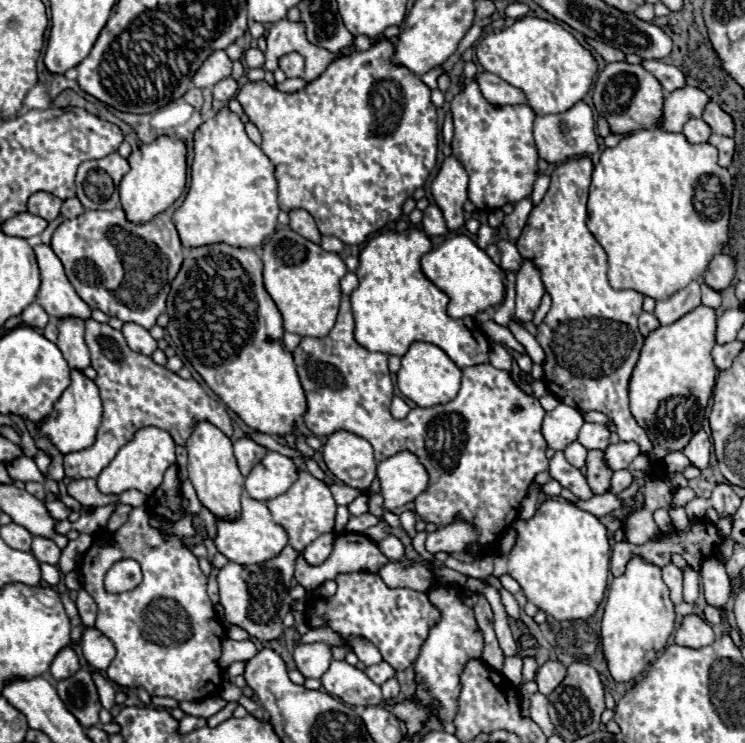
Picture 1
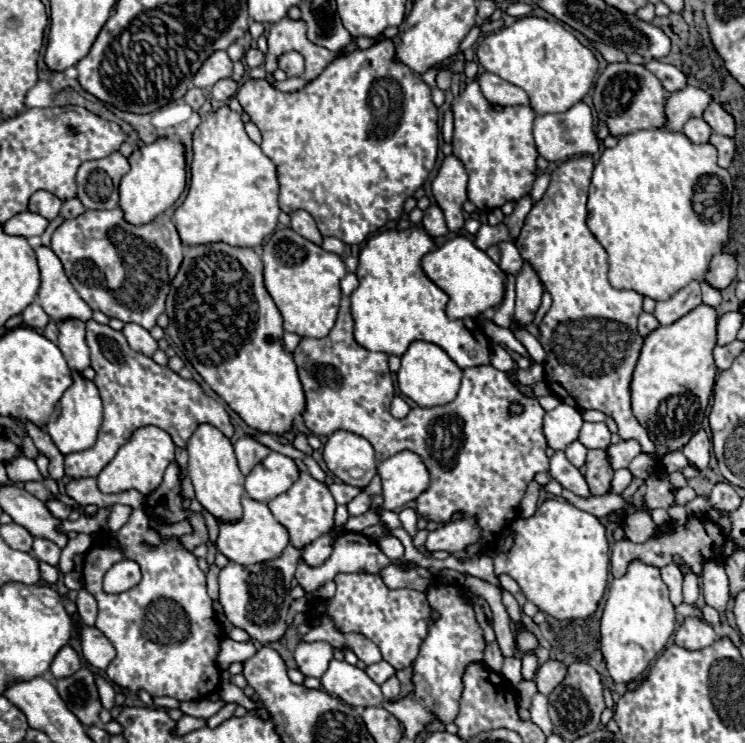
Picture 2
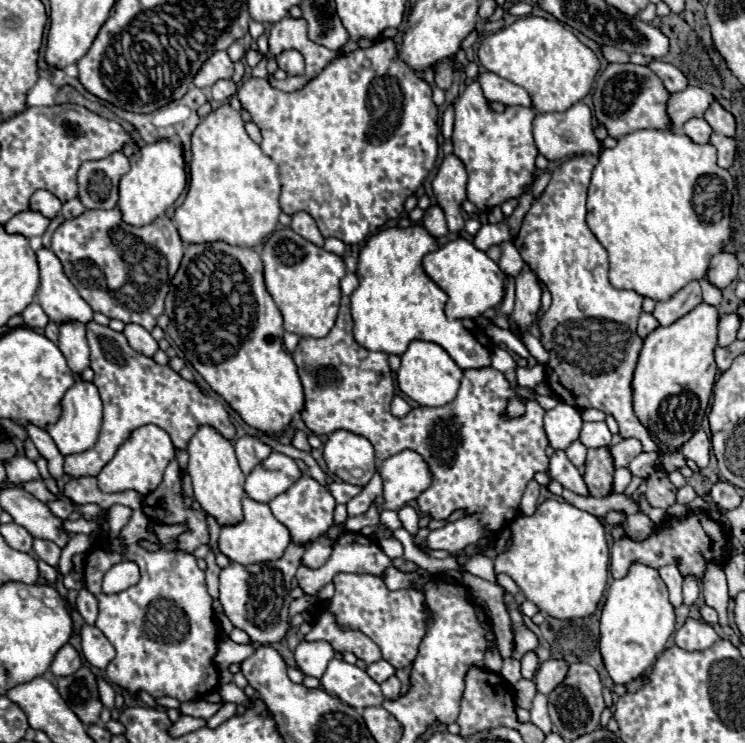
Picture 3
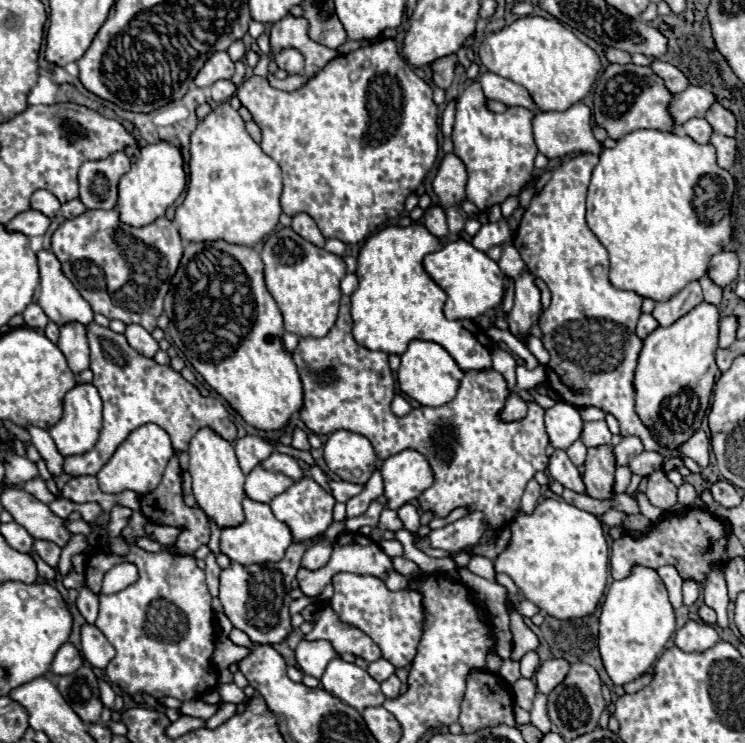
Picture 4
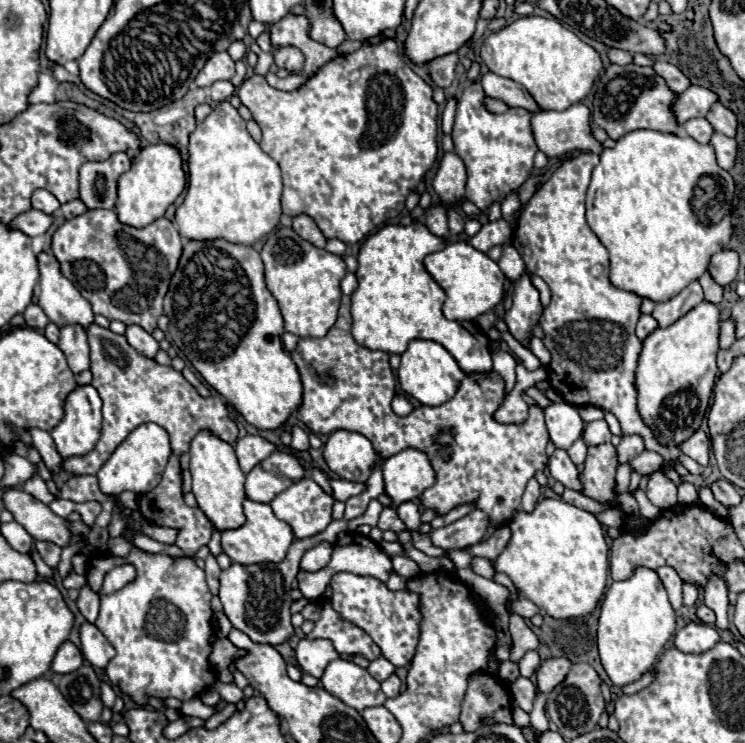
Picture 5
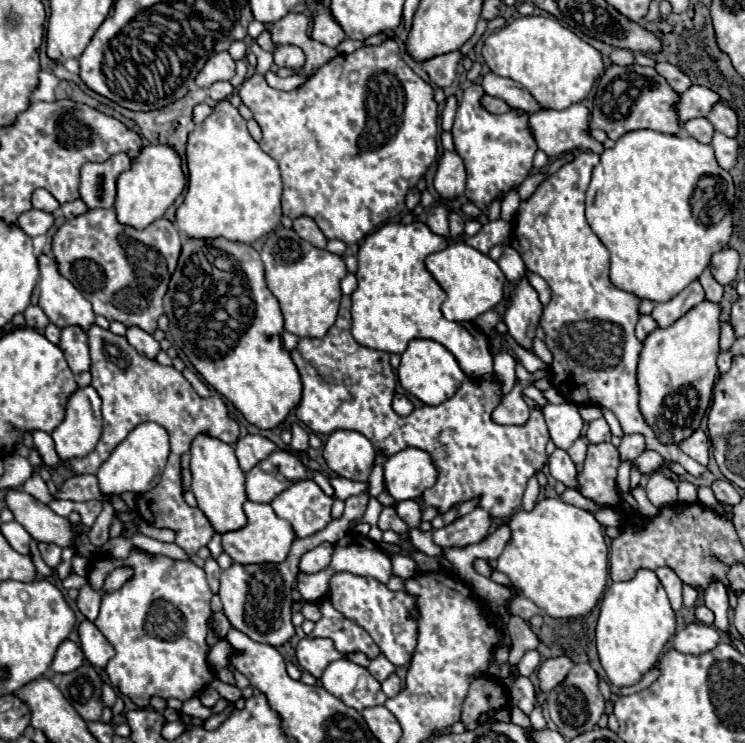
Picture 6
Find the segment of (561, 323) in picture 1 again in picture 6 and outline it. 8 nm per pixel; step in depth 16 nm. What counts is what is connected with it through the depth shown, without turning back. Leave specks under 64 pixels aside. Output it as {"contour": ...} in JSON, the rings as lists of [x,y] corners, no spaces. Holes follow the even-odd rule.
{"contour":[[[580,152],[572,162],[566,162],[542,182],[532,198],[520,204],[510,240],[510,246],[520,252],[526,268],[542,276],[552,290],[552,300],[540,318],[540,326],[546,334],[544,344],[554,356],[548,376],[556,390],[560,386],[570,392],[562,394],[568,402],[578,406],[594,404],[612,410],[620,420],[624,434],[642,434],[648,450],[656,450],[664,460],[674,460],[692,476],[700,476],[704,466],[690,456],[684,456],[678,446],[660,444],[652,428],[648,428],[640,416],[636,366],[642,342],[634,334],[640,318],[640,298],[610,282],[608,250],[584,218],[584,194],[596,164],[598,154]]]}

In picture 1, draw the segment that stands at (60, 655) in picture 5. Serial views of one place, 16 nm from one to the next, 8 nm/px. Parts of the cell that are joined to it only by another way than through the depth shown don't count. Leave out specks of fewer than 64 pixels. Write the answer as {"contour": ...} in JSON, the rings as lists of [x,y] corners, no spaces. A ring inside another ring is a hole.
{"contour":[[[70,646],[60,650],[50,666],[50,674],[54,676],[54,680],[66,680],[68,676],[76,674],[78,670],[80,670],[80,660]]]}

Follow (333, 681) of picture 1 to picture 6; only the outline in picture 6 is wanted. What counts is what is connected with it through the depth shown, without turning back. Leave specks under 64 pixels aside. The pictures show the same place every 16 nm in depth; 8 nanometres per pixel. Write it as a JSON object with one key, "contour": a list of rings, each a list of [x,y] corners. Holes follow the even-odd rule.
{"contour":[[[346,658],[334,660],[328,664],[320,678],[322,686],[340,698],[350,708],[362,712],[370,706],[384,704],[386,696],[380,690],[380,682],[370,676],[370,672]]]}

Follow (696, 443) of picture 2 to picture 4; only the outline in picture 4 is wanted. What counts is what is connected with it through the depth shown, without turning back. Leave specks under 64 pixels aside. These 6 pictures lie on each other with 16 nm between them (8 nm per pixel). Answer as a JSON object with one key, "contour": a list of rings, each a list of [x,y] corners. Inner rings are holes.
{"contour":[[[698,430],[688,442],[684,442],[680,446],[680,452],[688,458],[692,458],[700,468],[708,466],[708,458],[710,458],[710,438],[706,436],[704,430]]]}

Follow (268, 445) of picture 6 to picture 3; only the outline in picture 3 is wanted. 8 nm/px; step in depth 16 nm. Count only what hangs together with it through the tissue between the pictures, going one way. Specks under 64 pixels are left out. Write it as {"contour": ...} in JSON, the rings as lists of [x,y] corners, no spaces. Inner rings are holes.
{"contour":[[[244,436],[236,440],[234,450],[236,450],[236,458],[238,458],[242,474],[250,474],[250,470],[272,452],[272,448],[262,444],[256,436]]]}

